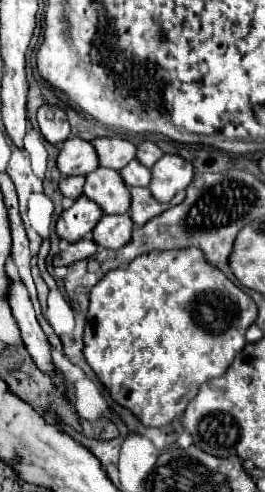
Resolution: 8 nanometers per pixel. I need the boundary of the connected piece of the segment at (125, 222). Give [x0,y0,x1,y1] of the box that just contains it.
[93,214,133,250]

